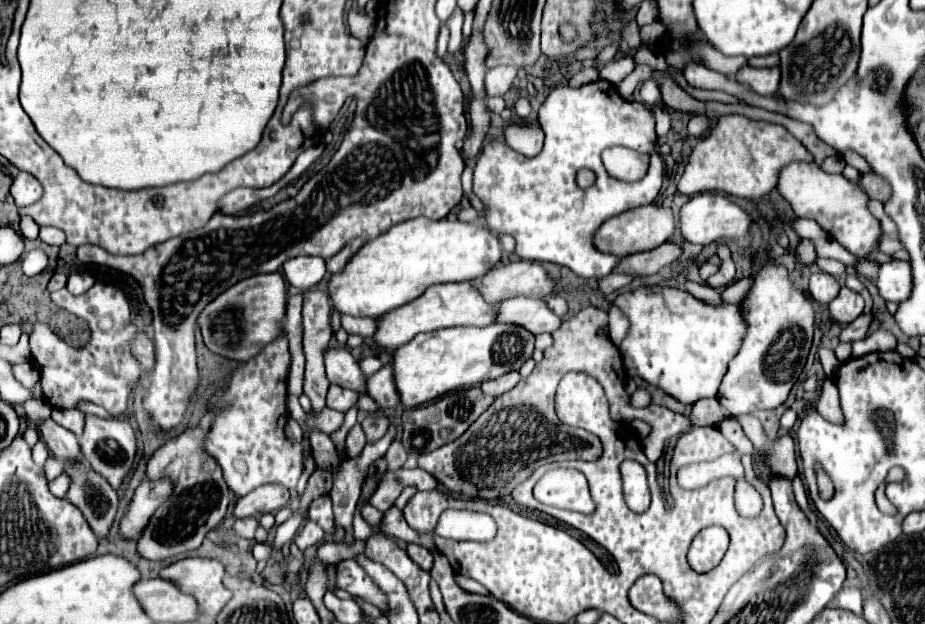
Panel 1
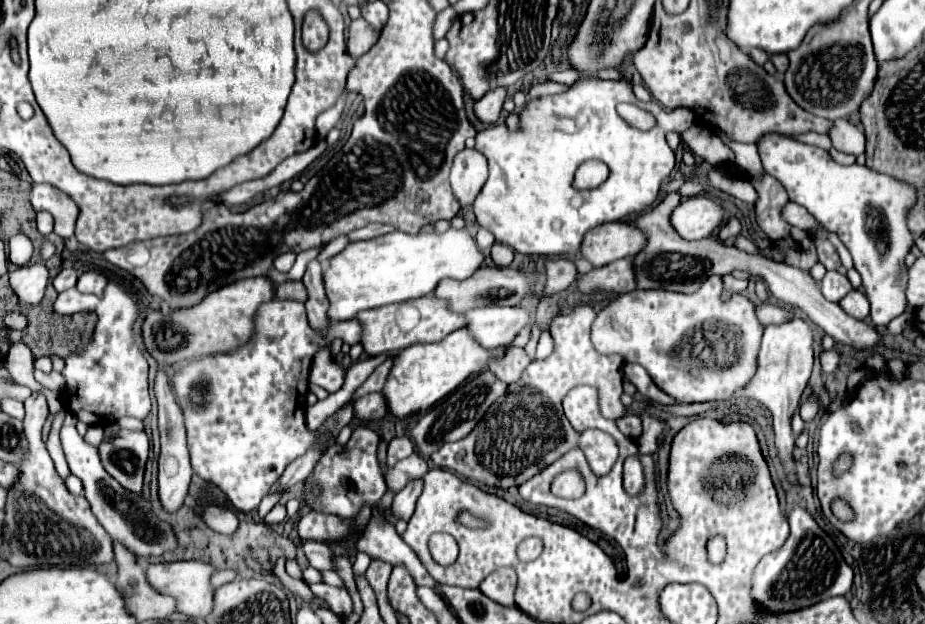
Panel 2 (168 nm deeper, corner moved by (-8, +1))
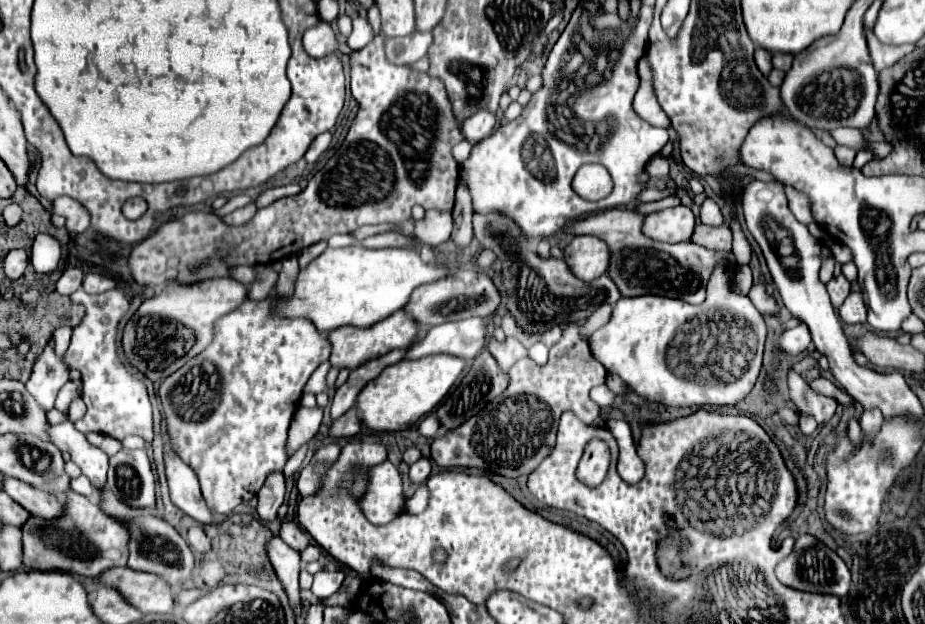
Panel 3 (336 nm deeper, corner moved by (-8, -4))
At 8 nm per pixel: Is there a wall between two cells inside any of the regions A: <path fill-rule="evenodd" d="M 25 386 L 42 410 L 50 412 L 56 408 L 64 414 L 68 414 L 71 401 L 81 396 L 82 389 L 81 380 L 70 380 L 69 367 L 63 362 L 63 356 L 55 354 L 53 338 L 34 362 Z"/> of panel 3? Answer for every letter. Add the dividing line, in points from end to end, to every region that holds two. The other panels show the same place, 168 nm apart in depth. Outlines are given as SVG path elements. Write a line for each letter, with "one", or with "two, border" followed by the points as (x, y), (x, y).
A: two, border (69, 380), (57, 392), (54, 402), (55, 407)

